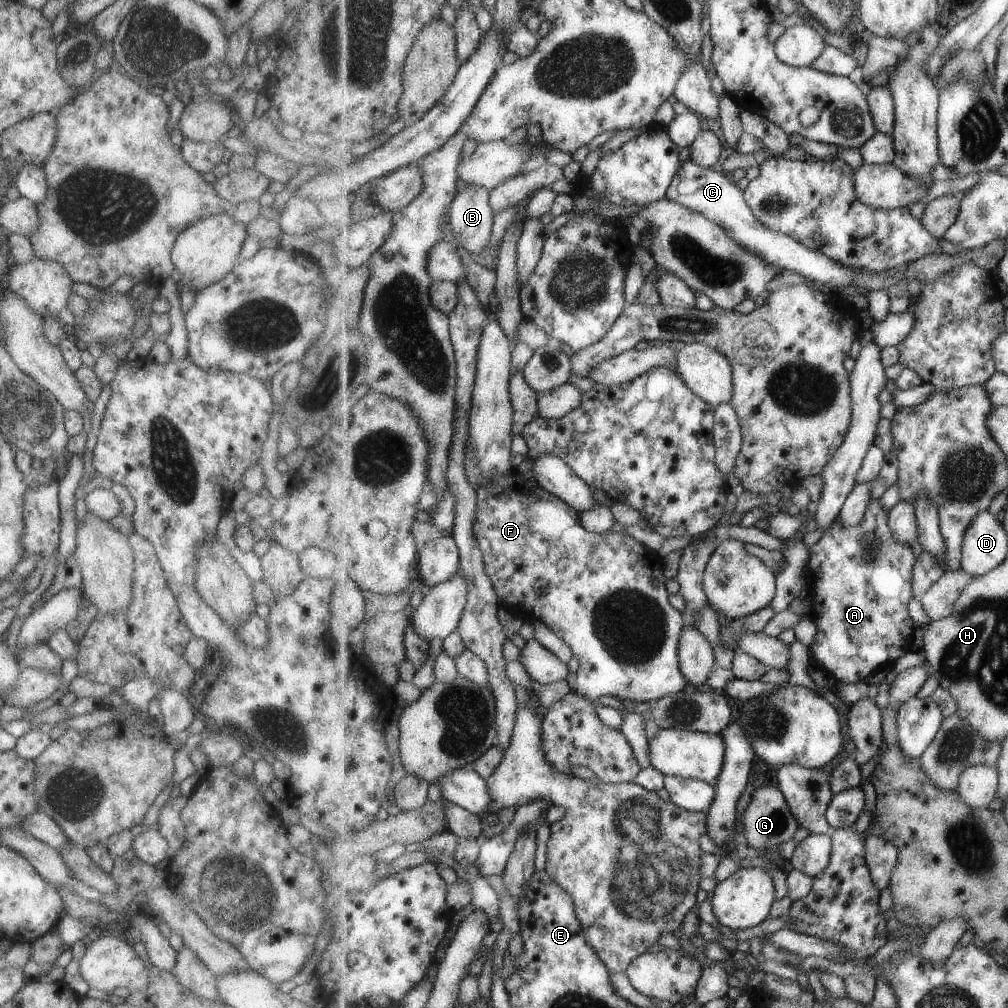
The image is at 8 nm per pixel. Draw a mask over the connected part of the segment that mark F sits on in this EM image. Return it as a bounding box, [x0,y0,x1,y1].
[475,469,687,703]

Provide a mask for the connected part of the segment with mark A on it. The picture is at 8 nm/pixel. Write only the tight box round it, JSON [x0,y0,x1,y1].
[808,498,916,683]

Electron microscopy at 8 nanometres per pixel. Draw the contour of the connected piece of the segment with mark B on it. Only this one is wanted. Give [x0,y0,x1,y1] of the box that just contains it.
[451,183,496,255]

